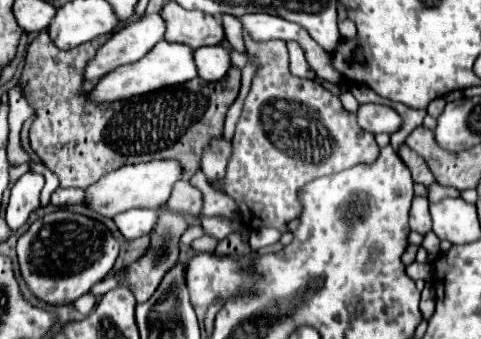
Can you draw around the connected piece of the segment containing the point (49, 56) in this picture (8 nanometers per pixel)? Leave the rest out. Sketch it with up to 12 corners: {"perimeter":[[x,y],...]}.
{"perimeter":[[30,42],[18,86],[34,152],[62,188],[178,158],[182,178],[222,136],[232,66],[96,106],[88,58]]}

